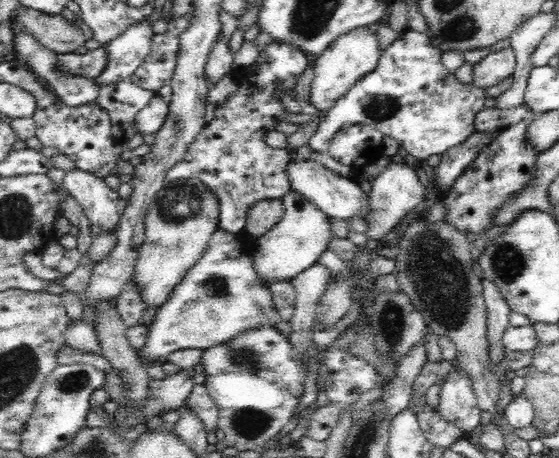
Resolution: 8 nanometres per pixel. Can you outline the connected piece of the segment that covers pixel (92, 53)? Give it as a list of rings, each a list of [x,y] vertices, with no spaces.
[[[103,46],[90,50],[86,54],[58,54],[57,67],[74,77],[96,79],[106,67],[107,53]]]

